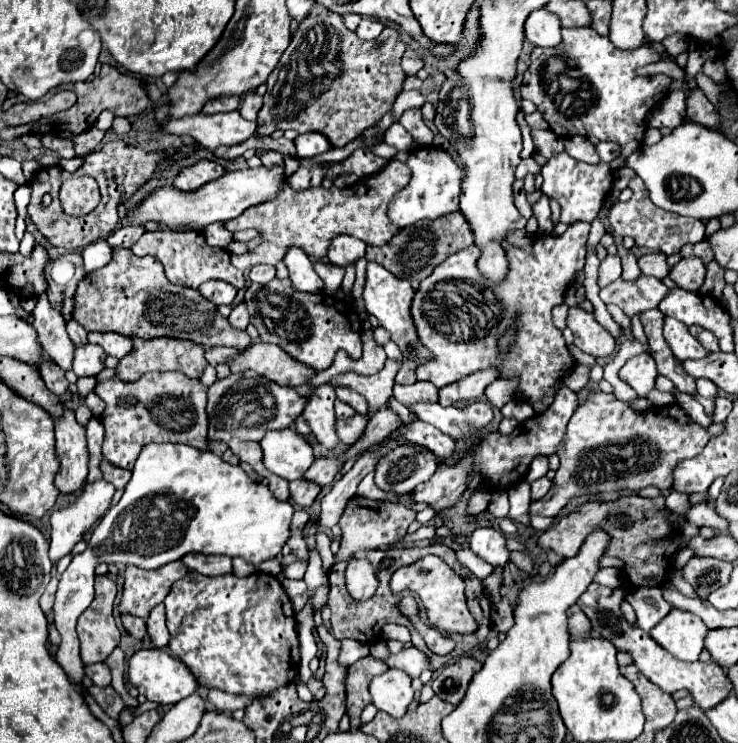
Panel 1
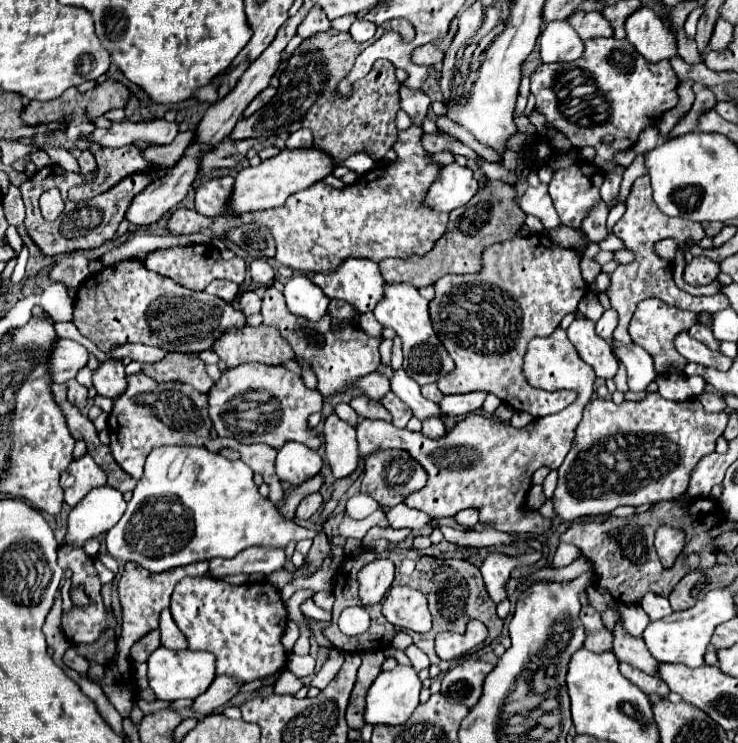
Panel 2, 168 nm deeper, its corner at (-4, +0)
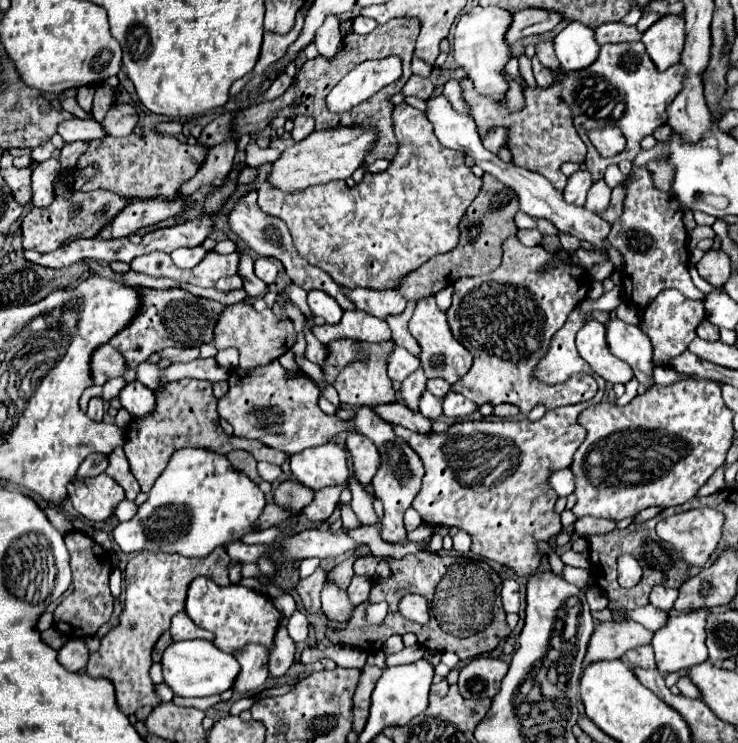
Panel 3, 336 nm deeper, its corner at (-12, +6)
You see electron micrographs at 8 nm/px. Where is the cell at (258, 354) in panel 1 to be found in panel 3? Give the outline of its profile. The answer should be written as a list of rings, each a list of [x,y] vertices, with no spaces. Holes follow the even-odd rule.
[[[248,301],[228,305],[214,327],[214,347],[216,349],[236,347],[240,351],[240,367],[244,369],[268,365],[270,361],[284,355],[288,349],[292,349],[294,343],[296,343],[296,333],[290,319],[274,315],[272,309],[256,311]]]

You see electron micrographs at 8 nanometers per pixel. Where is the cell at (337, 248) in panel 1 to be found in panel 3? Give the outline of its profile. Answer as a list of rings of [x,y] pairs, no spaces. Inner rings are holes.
[[[342,289],[344,295],[364,313],[374,315],[378,319],[386,319],[388,315],[400,315],[406,307],[406,299],[398,289],[374,291],[374,289]]]

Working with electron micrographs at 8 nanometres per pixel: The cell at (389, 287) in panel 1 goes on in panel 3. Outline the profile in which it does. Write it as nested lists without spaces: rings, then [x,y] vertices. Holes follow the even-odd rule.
[[[434,297],[418,301],[416,311],[414,311],[412,319],[410,319],[410,333],[416,337],[416,341],[422,347],[420,361],[422,361],[422,367],[424,367],[424,373],[426,373],[428,379],[430,377],[442,377],[450,385],[454,385],[458,379],[462,379],[470,371],[472,353],[462,343],[458,343],[454,339],[448,323],[446,323],[446,315],[440,311],[440,307],[436,305]]]

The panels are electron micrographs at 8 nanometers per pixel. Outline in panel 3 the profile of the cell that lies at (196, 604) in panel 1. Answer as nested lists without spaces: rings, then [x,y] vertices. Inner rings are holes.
[[[198,577],[190,583],[186,613],[198,627],[212,631],[216,637],[216,647],[226,653],[234,653],[248,643],[262,643],[268,649],[274,647],[274,633],[278,629],[280,613],[264,595],[242,585],[220,587],[208,577]]]

